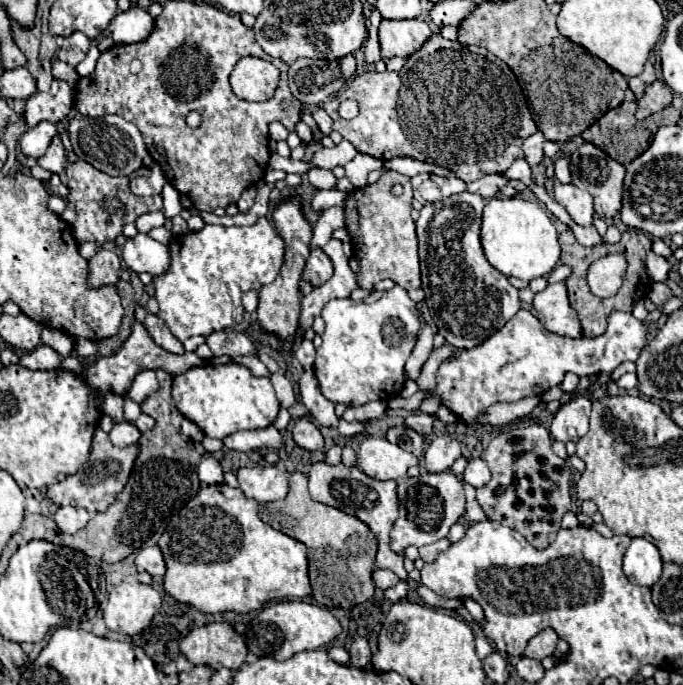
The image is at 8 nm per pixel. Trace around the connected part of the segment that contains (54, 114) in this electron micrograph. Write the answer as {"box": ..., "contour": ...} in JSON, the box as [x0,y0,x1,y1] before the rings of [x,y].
{"box":[23,79,73,127],"contour":[[[53,79],[49,91],[35,93],[27,99],[23,117],[27,127],[35,127],[39,121],[59,123],[61,119],[67,117],[71,105],[73,105],[73,89],[67,83]]]}

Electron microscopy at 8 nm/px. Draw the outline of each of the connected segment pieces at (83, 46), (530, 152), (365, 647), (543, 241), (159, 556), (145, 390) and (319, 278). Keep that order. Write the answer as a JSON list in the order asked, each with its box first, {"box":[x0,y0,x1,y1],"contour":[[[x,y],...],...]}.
[{"box":[59,31,91,67],"contour":[[[77,31],[77,33],[69,35],[69,37],[65,37],[63,47],[59,51],[59,57],[61,57],[61,61],[65,61],[65,63],[75,67],[77,63],[81,63],[87,57],[89,47],[91,47],[91,39]]]},{"box":[523,131,545,165],"contour":[[[537,131],[525,139],[523,151],[525,151],[525,159],[529,165],[537,165],[543,161],[543,157],[545,157],[543,155],[543,143],[545,143],[545,135],[541,131]]]},{"box":[349,637,373,669],"contour":[[[353,637],[353,645],[351,645],[349,655],[351,655],[351,667],[357,667],[357,669],[373,669],[369,643],[363,637]]]},{"box":[481,197,559,281],"contour":[[[493,197],[483,209],[481,245],[487,261],[505,277],[517,277],[531,281],[541,275],[549,275],[559,261],[559,243],[553,221],[533,201],[521,197],[497,199]]]},{"box":[135,545,165,577],"contour":[[[159,545],[143,547],[135,559],[135,565],[139,571],[147,571],[151,577],[163,577],[165,575],[165,561]]]},{"box":[127,369,157,403],"contour":[[[145,369],[145,371],[141,371],[137,377],[135,377],[135,381],[133,381],[133,385],[131,385],[131,389],[127,391],[127,395],[135,401],[135,403],[143,403],[149,395],[153,395],[155,391],[157,391],[157,377],[155,377],[155,371],[149,371],[149,369]]]},{"box":[303,249,333,287],"contour":[[[313,249],[311,255],[309,255],[309,259],[307,259],[307,263],[305,263],[303,279],[309,281],[313,287],[319,287],[331,275],[333,275],[333,263],[331,263],[331,259],[321,249]]]}]

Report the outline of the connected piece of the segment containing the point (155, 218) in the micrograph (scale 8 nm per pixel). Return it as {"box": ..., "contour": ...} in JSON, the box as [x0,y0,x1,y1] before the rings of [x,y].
{"box":[135,211,163,233],"contour":[[[153,211],[153,213],[143,213],[137,221],[135,221],[135,227],[139,233],[149,233],[153,227],[161,227],[163,223],[163,211]]]}

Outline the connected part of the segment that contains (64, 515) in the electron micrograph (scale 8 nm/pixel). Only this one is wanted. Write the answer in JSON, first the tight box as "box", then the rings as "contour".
{"box":[53,507,89,535],"contour":[[[59,507],[55,511],[53,519],[63,533],[73,535],[89,523],[89,513],[83,507]]]}

